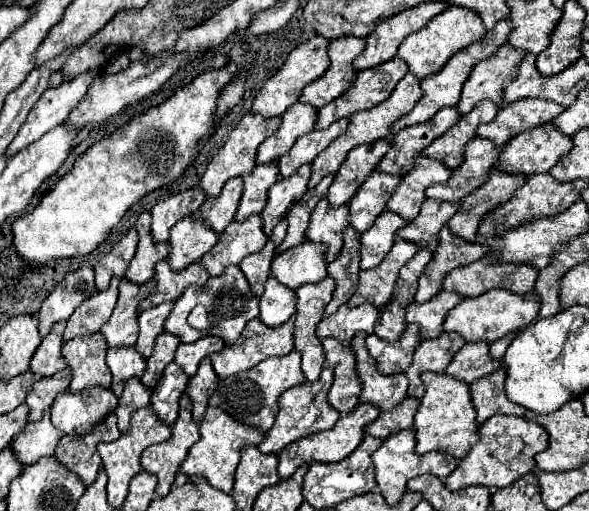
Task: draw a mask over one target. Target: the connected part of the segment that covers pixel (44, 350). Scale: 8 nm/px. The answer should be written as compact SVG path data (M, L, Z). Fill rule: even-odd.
M65 321L55 323L55 327L49 331L49 335L41 341L35 355L31 357L31 371L37 377L51 377L57 371L65 369L65 359L61 357L61 335L65 331Z

